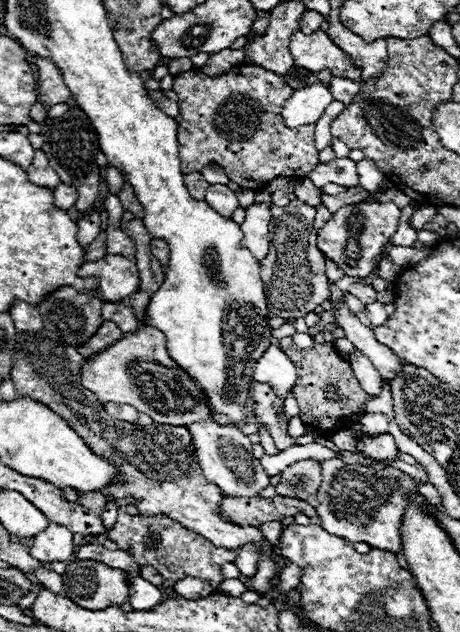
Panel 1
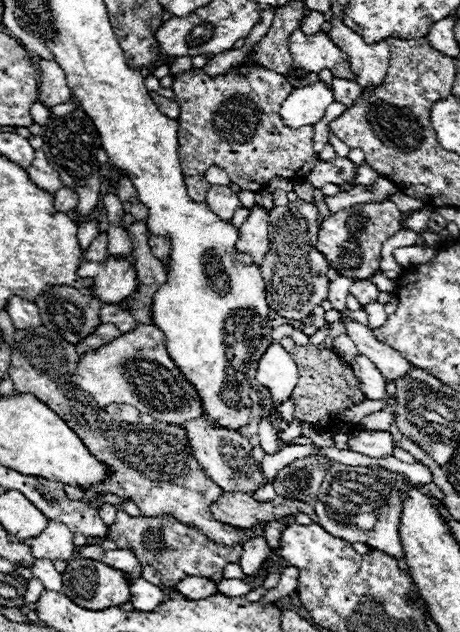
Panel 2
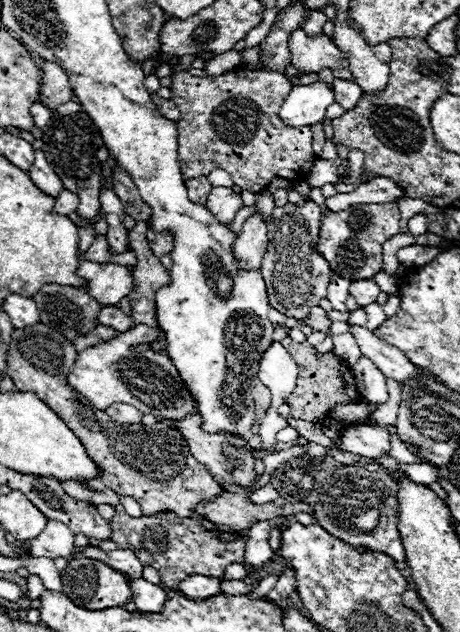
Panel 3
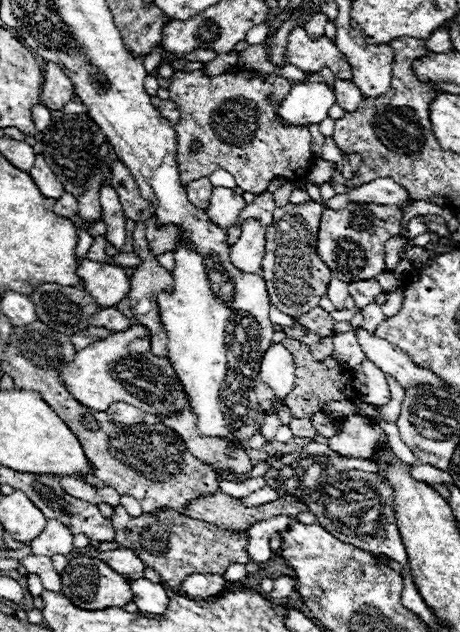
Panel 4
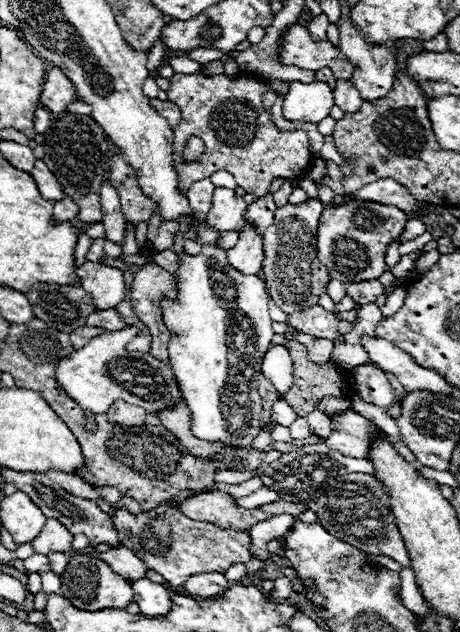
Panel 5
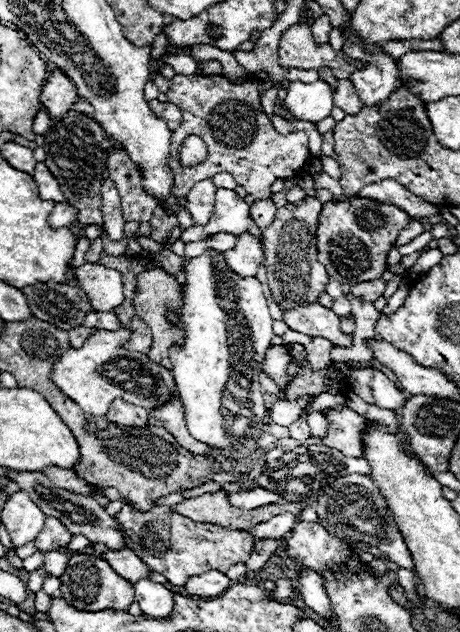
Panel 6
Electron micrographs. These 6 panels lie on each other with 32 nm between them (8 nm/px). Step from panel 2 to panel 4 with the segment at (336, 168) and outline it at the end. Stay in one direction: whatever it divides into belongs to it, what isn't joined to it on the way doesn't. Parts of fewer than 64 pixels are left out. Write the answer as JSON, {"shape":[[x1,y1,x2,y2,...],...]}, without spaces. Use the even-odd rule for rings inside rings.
{"shape":[[316,158,312,168,310,168,310,174,306,174,306,178,316,186,322,186,324,182,332,180,332,162]]}

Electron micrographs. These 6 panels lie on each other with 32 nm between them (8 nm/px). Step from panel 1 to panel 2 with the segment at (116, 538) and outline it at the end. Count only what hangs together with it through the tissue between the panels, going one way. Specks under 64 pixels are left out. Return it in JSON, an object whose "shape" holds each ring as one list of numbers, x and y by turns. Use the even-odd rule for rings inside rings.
{"shape":[[122,504,116,506,116,510,118,514,114,524,110,526,110,540,114,540,118,548,132,550,138,562,142,562,142,566,156,568,162,576,162,584,168,588,174,588,182,578,190,574,202,574,202,578,214,578,214,582,220,582,224,566,230,562,238,562,242,556,242,544,236,546,216,544,208,536,204,536,198,528,178,522,170,514,134,518,124,512]]}

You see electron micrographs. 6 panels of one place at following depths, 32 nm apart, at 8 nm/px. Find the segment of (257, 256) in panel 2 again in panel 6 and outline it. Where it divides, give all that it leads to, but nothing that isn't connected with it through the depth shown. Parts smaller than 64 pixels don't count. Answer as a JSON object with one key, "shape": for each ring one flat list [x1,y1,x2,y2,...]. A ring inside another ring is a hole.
{"shape":[[242,234,236,246,224,252,224,258,226,258,226,266,232,272,236,272,240,278,250,278,256,276,258,264,264,260,264,252,258,238,250,234]]}

